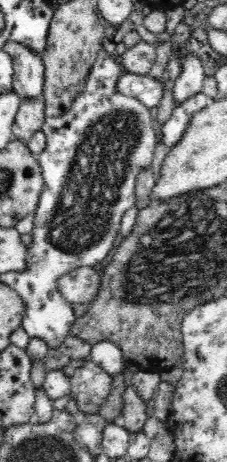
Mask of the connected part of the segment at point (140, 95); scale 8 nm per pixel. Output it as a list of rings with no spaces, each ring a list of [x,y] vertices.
[[[121,74],[115,82],[114,90],[125,97],[136,99],[143,107],[153,109],[161,99],[161,83],[148,75]]]

